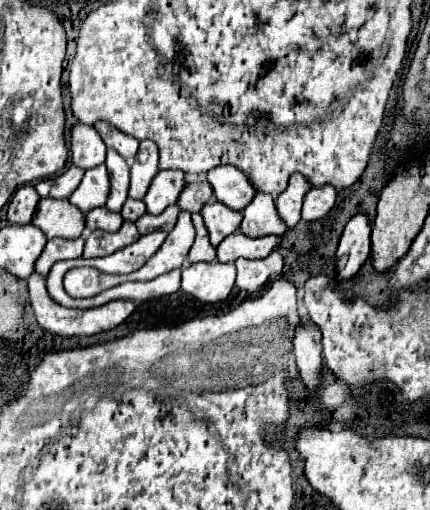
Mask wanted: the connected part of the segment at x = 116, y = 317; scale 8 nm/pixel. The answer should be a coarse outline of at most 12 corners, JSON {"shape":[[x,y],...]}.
{"shape":[[33,273],[29,301],[39,327],[61,337],[97,335],[135,309],[111,301],[93,309],[55,303]]}

